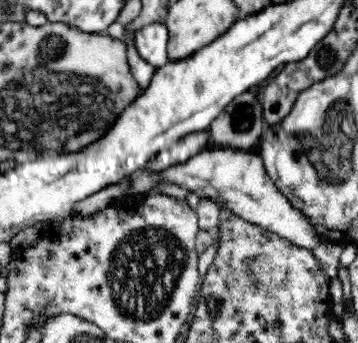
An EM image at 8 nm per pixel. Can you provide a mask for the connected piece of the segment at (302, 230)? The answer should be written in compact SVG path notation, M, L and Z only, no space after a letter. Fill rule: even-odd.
M211 146L193 155L184 163L171 165L159 172L148 172L142 169L130 178L129 186L128 184L124 186L120 182L107 185L104 189L76 202L71 208L70 215L89 216L108 207L120 205L127 200L139 198L141 194L156 187L158 183L172 183L190 193L196 193L200 198L211 199L219 205L230 208L232 213L244 221L274 232L287 239L292 245L311 250L318 244L324 243L309 219L301 211L292 207L288 199L274 185L256 150L243 151Z

